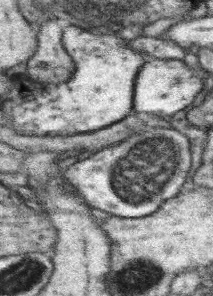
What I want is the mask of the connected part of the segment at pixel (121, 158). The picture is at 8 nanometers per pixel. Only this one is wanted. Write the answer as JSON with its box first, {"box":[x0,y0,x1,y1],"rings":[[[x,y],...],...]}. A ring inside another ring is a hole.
{"box":[65,127,192,218],"rings":[[[160,127],[152,129],[150,139],[142,139],[144,135],[134,135],[120,145],[111,145],[74,163],[65,171],[65,181],[75,187],[88,205],[110,215],[126,218],[156,213],[166,200],[184,191],[182,185],[192,167],[190,139],[174,128]],[[136,141],[140,143],[136,145]]]}

